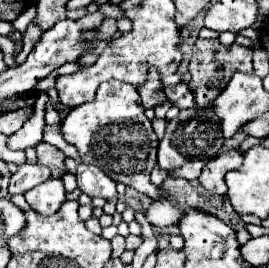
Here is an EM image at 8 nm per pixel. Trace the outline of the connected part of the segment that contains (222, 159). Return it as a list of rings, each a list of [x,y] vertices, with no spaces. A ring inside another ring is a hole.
[[[227,150],[225,154],[217,156],[215,160],[209,160],[199,176],[201,188],[211,194],[211,196],[225,196],[227,194],[227,184],[225,184],[225,174],[229,170],[237,170],[243,162],[243,154],[239,150]]]

